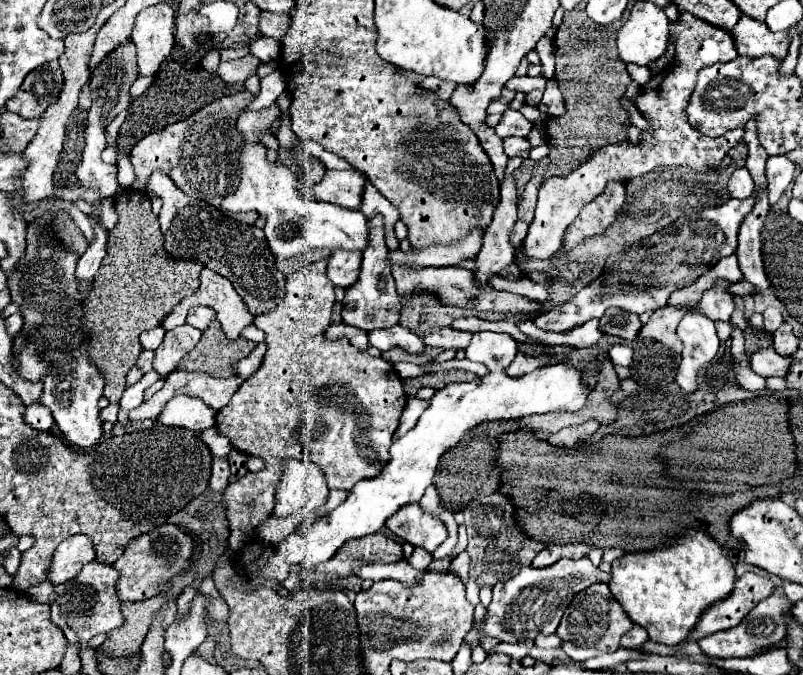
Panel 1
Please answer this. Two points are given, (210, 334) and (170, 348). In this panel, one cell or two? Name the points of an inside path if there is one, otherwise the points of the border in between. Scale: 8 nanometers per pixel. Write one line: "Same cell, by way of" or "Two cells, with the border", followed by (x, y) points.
Two cells, with the border (177, 369), (180, 360), (186, 357), (188, 352), (191, 352), (200, 341), (203, 331)

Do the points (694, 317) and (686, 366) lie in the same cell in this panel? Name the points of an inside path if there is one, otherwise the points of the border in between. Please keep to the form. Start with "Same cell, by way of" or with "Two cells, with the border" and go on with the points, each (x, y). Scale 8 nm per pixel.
Same cell, by way of (708, 357)

